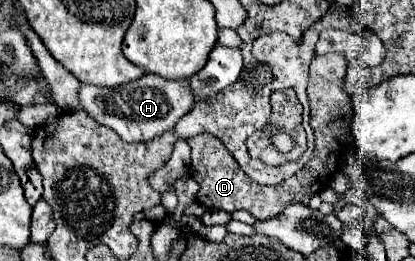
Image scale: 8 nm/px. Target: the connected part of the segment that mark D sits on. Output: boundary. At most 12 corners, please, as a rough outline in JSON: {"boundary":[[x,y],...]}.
{"boundary":[[348,60],[310,64],[316,150],[278,186],[260,186],[208,132],[188,138],[198,202],[278,216],[308,204],[338,170],[350,136]]}

